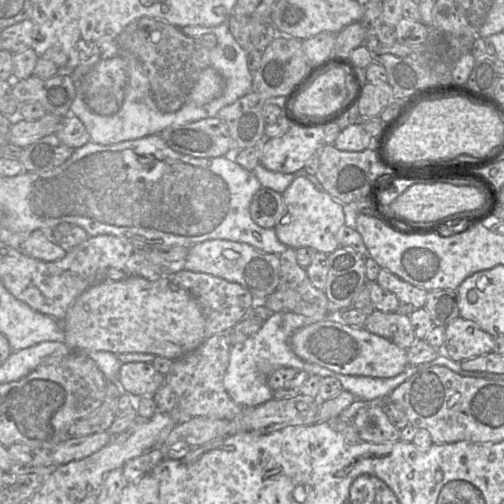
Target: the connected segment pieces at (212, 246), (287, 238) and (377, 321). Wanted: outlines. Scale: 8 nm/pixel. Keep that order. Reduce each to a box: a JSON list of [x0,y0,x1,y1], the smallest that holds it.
[[184,239,280,310],[276,176,345,255],[365,310,417,349]]

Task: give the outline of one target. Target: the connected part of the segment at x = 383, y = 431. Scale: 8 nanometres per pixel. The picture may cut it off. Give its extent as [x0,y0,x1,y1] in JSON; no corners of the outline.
[353,403,400,443]

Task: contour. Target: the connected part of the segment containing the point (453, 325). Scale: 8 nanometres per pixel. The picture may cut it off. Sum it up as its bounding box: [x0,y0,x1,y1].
[443,317,495,360]

